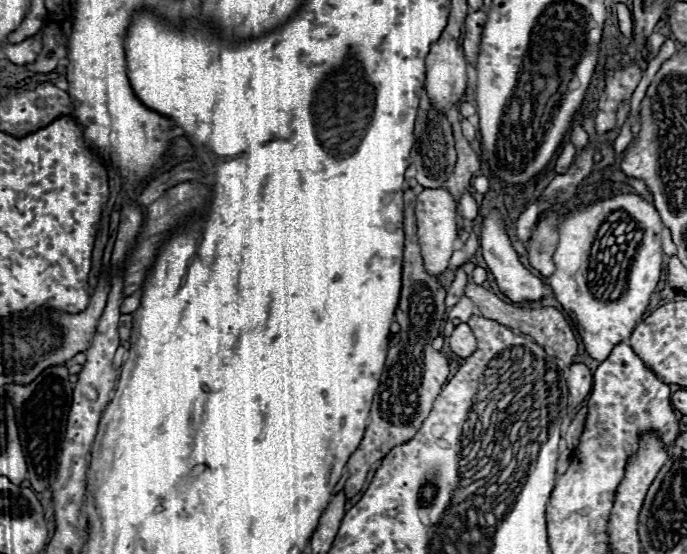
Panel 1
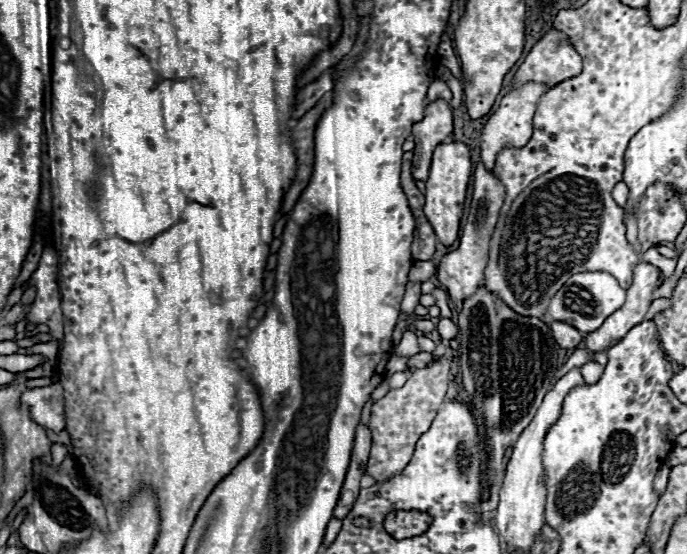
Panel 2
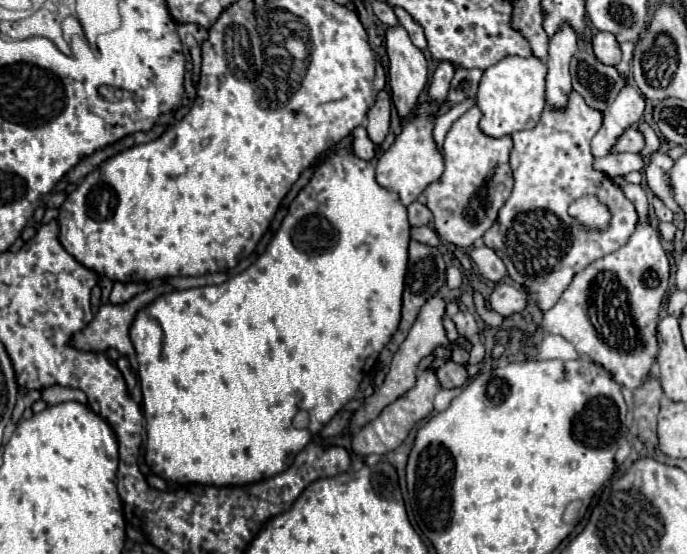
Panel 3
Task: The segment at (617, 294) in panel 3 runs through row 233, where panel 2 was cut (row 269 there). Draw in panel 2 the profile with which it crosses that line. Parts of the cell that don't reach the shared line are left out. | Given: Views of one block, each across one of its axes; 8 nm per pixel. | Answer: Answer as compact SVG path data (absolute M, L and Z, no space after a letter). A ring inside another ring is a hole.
M640 262L634 268L634 282L628 288L628 296L622 308L618 308L612 316L604 320L604 324L586 334L586 348L596 354L600 350L608 350L612 346L612 340L624 338L630 328L634 328L638 322L644 320L644 314L650 306L652 292L660 286L660 270L656 266L650 266L646 262Z

